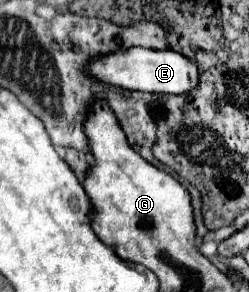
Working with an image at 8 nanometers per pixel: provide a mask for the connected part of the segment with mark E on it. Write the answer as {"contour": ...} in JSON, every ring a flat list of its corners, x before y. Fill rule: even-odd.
{"contour":[[130,48,110,52,108,56,94,58,90,64,90,74,102,82,114,84,124,90,140,90,152,94,186,94,196,88,200,80,200,72,196,68,196,60,188,60,186,56,174,50,146,50,146,48]]}

